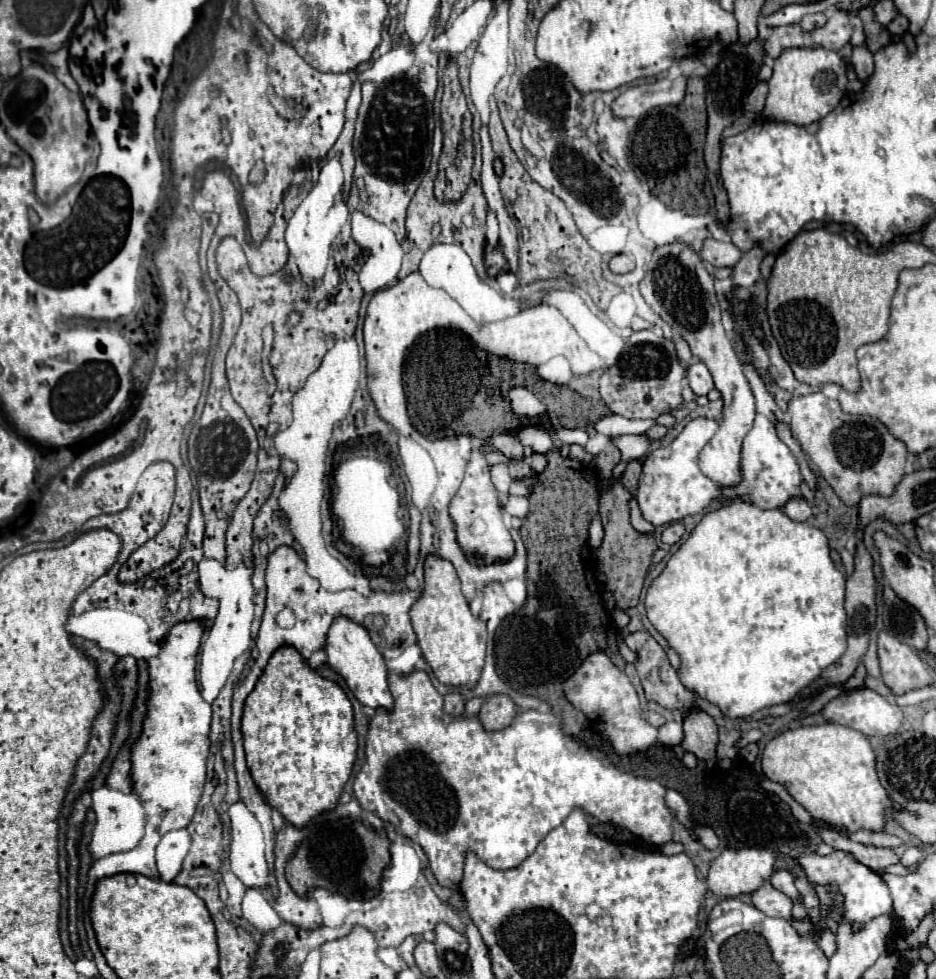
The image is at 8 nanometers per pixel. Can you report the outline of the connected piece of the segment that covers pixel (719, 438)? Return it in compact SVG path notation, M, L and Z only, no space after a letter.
M669 243L669 245L657 247L653 251L653 257L651 257L651 261L647 265L647 273L645 273L643 281L639 283L639 289L641 289L643 297L645 297L645 301L651 305L651 309L667 325L671 323L673 333L681 335L689 343L691 353L697 355L699 361L703 361L707 365L707 369L713 375L715 389L721 391L721 395L723 395L725 409L723 409L723 415L721 415L721 425L719 425L719 431L715 433L715 437L701 451L701 463L699 463L701 471L719 485L735 485L735 483L739 483L739 479L741 479L741 465L739 465L741 463L741 443L743 443L743 437L747 435L747 431L751 429L753 419L755 419L755 397L753 397L753 393L749 389L749 383L747 383L747 379L743 375L743 363L741 363L739 355L735 353L735 349L733 349L733 345L727 339L727 333L723 329L721 307L719 307L719 301L717 301L717 295L715 295L713 277L707 273L701 255L691 245L687 245L687 243Z

